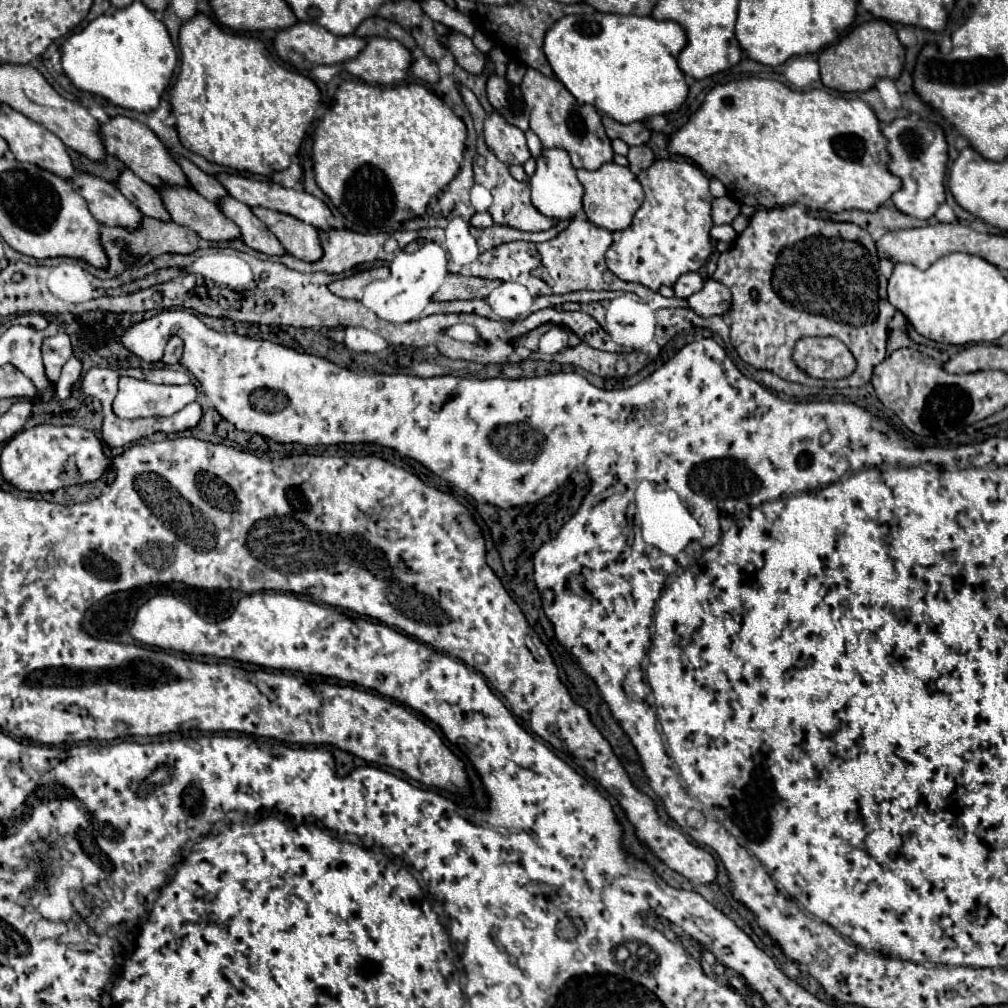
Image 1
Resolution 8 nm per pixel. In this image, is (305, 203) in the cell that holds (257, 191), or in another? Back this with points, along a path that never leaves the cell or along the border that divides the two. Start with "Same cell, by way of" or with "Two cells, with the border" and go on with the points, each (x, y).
Same cell, by way of (270, 203), (303, 197)

